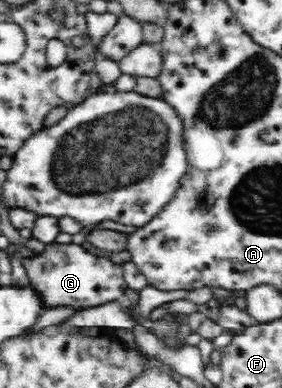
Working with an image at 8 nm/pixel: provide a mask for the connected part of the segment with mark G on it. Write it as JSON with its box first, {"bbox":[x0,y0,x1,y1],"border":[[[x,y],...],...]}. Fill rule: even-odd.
{"bbox":[21,241,128,312],"border":[[[53,241],[45,244],[43,252],[21,261],[27,267],[30,286],[39,297],[42,310],[53,310],[67,306],[75,312],[87,311],[114,301],[123,301],[128,283],[124,280],[122,266],[102,256],[102,252],[91,254],[82,245]]]}

